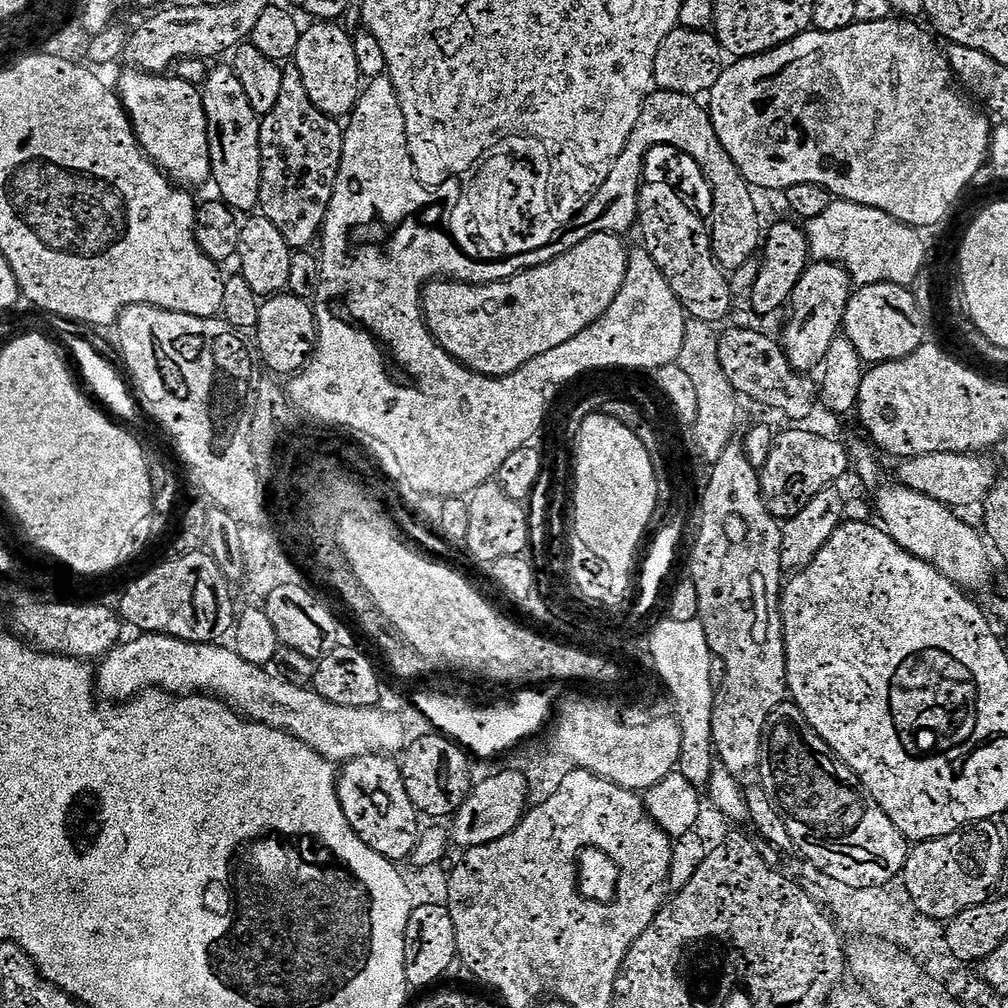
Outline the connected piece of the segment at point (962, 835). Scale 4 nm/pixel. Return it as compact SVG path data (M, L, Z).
M988 822L965 826L959 832L921 840L909 851L902 881L915 911L932 920L947 921L968 907L990 900L1004 872L1004 840L992 826Z

